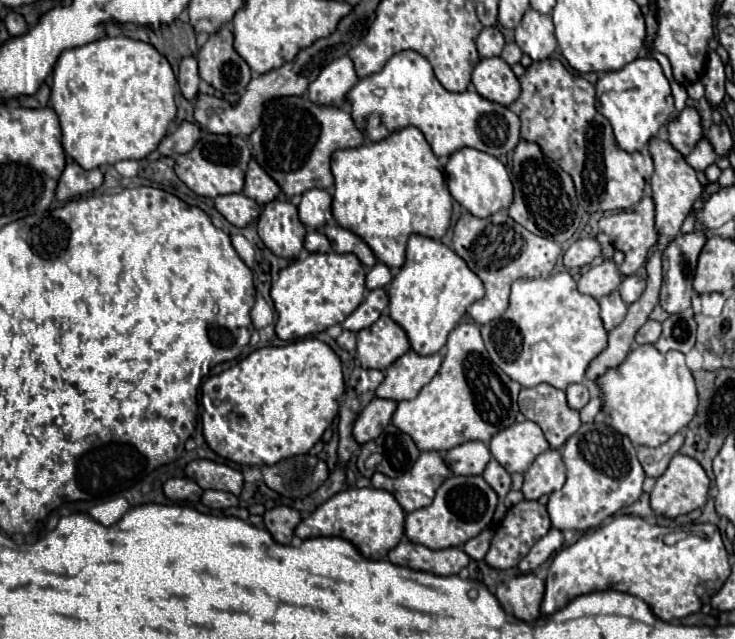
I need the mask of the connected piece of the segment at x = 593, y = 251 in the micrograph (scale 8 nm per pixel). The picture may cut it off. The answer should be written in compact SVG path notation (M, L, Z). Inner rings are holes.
M594 237L578 239L570 245L570 249L564 253L564 267L566 269L582 269L590 265L600 255L600 245Z

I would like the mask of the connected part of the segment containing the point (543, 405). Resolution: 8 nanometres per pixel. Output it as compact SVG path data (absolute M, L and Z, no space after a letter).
M550 385L522 389L518 395L518 407L528 421L540 425L552 449L560 449L582 423L578 411L568 405L564 391L552 389Z

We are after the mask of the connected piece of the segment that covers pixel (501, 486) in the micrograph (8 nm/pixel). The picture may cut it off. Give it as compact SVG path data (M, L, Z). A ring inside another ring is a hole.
M492 459L492 461L488 463L488 467L484 469L482 477L484 477L484 481L498 493L500 499L504 499L504 497L508 495L510 485L512 485L512 483L510 483L510 473L508 473L496 459Z

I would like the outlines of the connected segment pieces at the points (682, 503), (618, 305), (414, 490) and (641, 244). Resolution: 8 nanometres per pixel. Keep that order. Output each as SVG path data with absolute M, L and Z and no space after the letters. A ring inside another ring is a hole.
M678 453L672 457L670 467L656 479L656 485L650 493L650 505L656 511L656 515L674 519L678 515L690 513L694 509L702 509L708 501L708 487L710 487L710 479L708 479L706 471L702 469L702 465L696 459Z
M612 291L610 295L602 297L598 303L600 303L600 317L604 321L606 331L618 327L624 321L628 305L622 301L622 297L620 297L618 291Z
M436 451L422 453L416 465L408 473L404 473L404 477L396 479L374 473L372 487L392 493L406 513L426 507L432 503L436 489L448 477L448 469L444 469L444 461L440 461L440 457L442 455Z
M644 197L638 205L618 215L602 217L598 225L610 237L614 249L624 253L622 275L632 275L646 265L648 251L658 243L652 197Z

